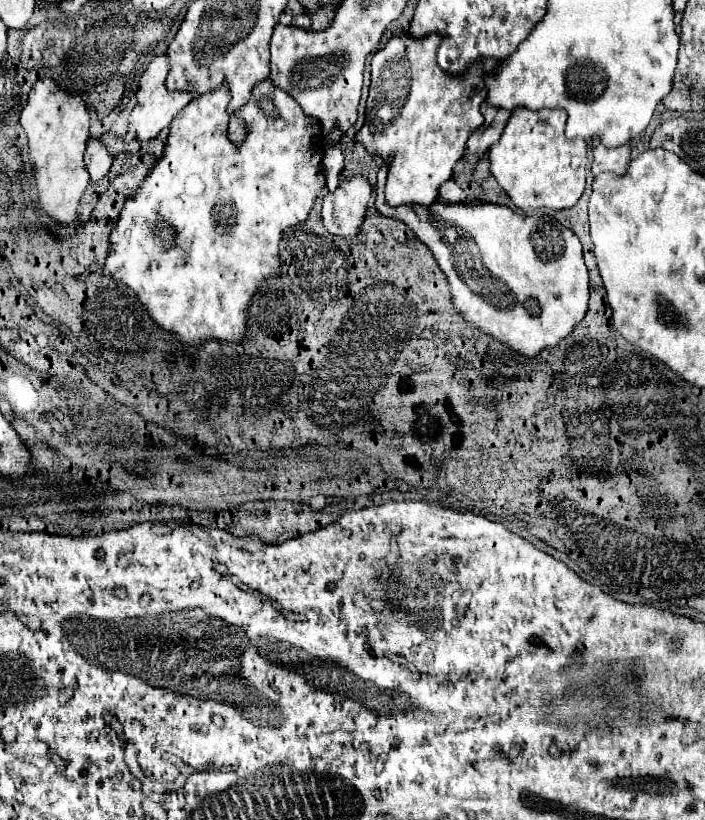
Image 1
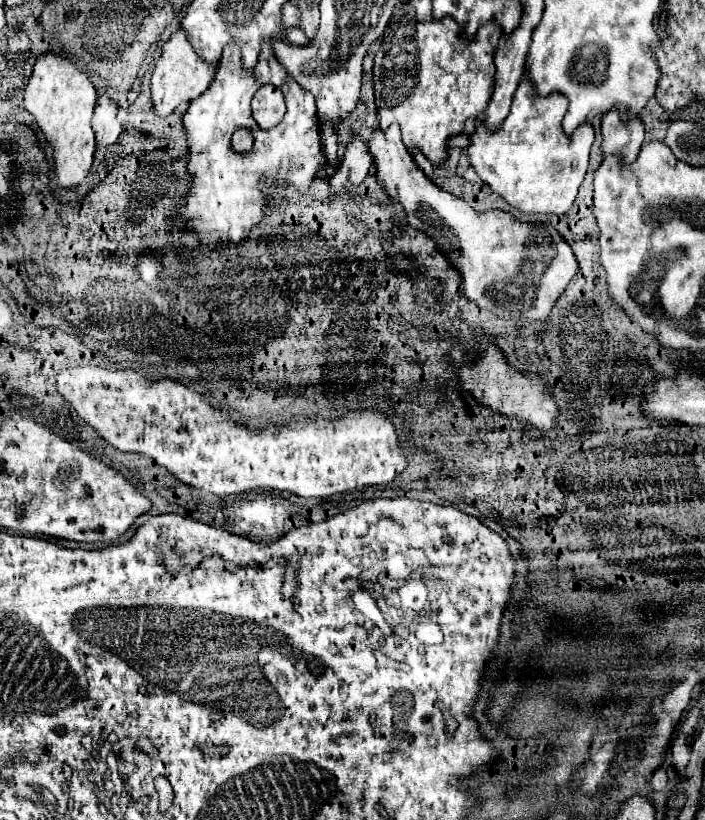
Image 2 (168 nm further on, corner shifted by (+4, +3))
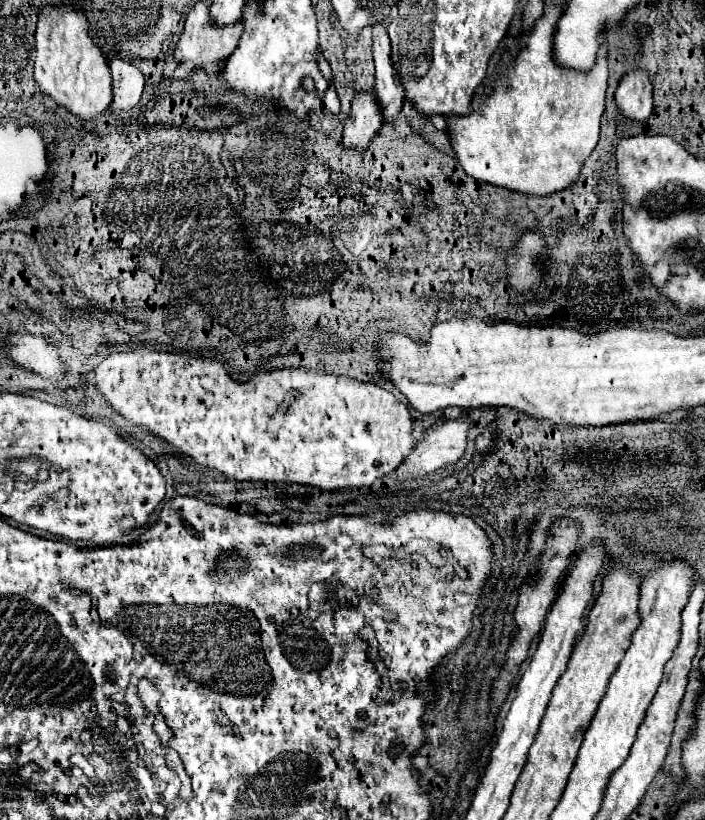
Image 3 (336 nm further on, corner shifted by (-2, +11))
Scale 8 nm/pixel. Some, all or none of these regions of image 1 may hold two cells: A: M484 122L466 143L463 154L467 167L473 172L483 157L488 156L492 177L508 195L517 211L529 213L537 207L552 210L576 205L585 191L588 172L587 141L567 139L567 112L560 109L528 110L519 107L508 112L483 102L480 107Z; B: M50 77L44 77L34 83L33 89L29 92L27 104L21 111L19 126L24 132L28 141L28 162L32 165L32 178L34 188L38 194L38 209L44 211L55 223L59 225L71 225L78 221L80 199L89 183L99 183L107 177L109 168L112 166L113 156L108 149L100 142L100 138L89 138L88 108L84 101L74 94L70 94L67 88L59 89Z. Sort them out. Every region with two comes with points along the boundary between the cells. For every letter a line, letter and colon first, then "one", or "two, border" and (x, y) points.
A: two, border (509, 113), (506, 125), (500, 136), (489, 148), (488, 155)
B: two, border (90, 139), (85, 144), (83, 151), (83, 165), (90, 182)

